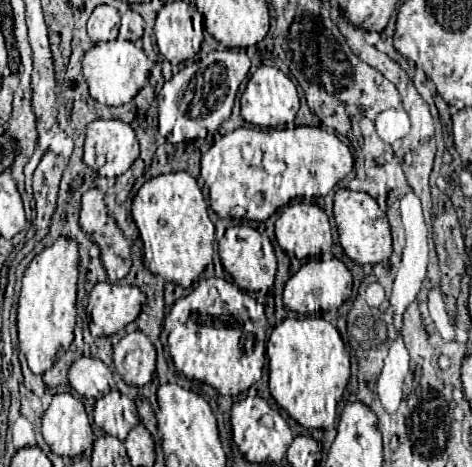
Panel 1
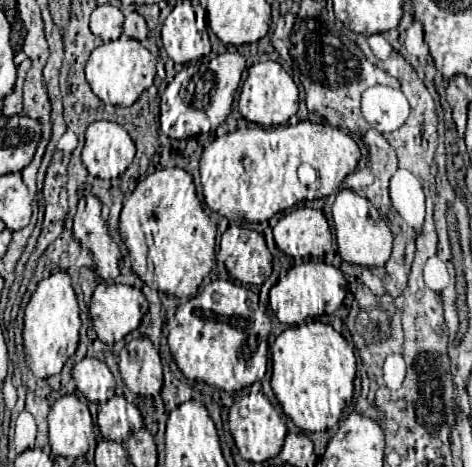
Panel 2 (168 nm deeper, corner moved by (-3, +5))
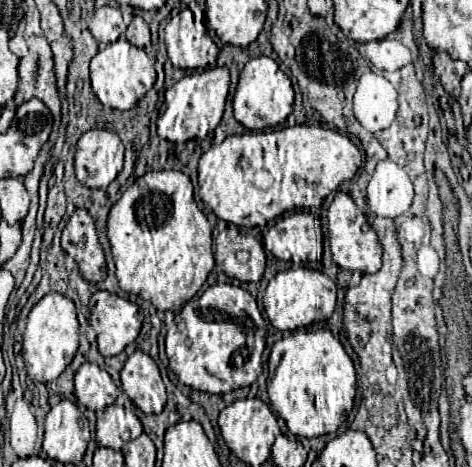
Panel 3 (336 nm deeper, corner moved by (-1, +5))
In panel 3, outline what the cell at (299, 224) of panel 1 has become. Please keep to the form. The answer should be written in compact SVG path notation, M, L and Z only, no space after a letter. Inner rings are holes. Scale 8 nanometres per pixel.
M291 212L267 232L263 244L277 258L293 266L307 266L323 254L321 220L309 212Z

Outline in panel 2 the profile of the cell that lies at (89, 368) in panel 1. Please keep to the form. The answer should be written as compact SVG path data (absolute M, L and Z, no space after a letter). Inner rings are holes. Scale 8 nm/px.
M85 356L81 362L73 368L73 380L77 384L77 390L89 400L89 402L107 402L115 394L115 380L109 372L107 364Z

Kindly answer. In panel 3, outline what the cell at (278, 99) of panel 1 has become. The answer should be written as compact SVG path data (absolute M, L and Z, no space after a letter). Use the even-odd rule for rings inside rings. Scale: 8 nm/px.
M259 56L245 64L235 90L233 110L235 110L233 112L235 120L249 130L271 128L287 120L287 116L293 112L293 86L291 86L291 80L285 76L285 72L279 70L273 58Z

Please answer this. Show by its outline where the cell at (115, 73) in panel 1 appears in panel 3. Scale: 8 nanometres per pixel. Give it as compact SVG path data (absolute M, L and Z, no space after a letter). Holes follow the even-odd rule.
M121 36L117 42L99 50L91 60L91 86L101 104L115 110L129 110L141 100L155 84L154 62L145 54L143 48L137 48Z

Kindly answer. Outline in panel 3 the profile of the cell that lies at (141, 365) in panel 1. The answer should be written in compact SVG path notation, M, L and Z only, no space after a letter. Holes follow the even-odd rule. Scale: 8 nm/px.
M137 348L127 358L121 370L121 386L131 402L145 414L157 414L163 410L167 400L165 384L161 380L157 364L143 350Z

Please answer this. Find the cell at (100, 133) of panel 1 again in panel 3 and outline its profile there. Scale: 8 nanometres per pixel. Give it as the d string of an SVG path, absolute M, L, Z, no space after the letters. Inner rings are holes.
M93 128L77 142L75 174L87 188L107 188L123 168L125 146L111 130Z

